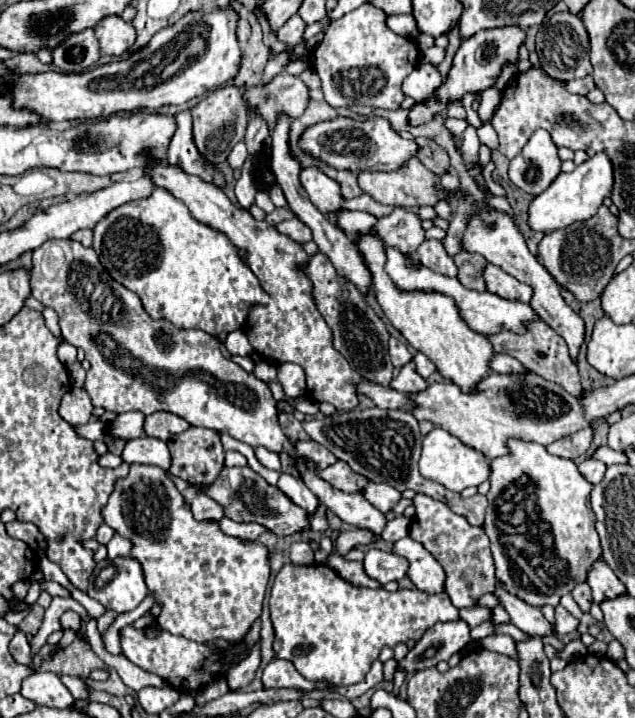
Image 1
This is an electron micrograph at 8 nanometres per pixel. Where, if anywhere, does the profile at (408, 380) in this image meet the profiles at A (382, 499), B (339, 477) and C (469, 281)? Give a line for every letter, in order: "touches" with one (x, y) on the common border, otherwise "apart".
A: apart
B: apart
C: apart

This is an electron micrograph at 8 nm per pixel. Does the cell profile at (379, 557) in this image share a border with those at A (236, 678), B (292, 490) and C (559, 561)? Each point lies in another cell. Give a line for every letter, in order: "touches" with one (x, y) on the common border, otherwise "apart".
A: apart
B: apart
C: apart

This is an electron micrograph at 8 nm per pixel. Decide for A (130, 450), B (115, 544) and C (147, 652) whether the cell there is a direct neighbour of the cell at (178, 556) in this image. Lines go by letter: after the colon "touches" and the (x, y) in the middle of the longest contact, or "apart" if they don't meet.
A: touches (149, 464)
B: touches (126, 538)
C: touches (194, 640)

